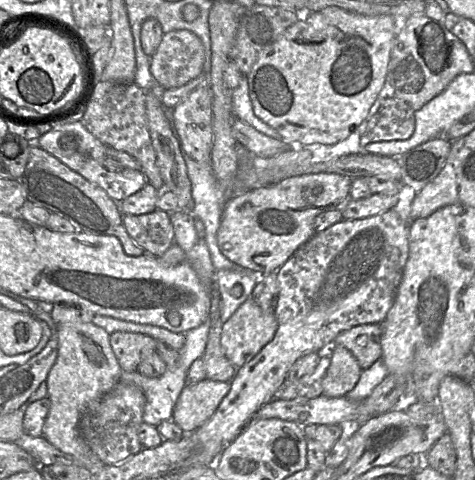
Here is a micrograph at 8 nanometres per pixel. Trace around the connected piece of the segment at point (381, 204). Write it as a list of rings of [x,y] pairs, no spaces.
[[[371,194],[360,200],[349,199],[337,209],[341,211],[343,220],[357,220],[378,215],[394,208],[397,203],[398,195]]]

